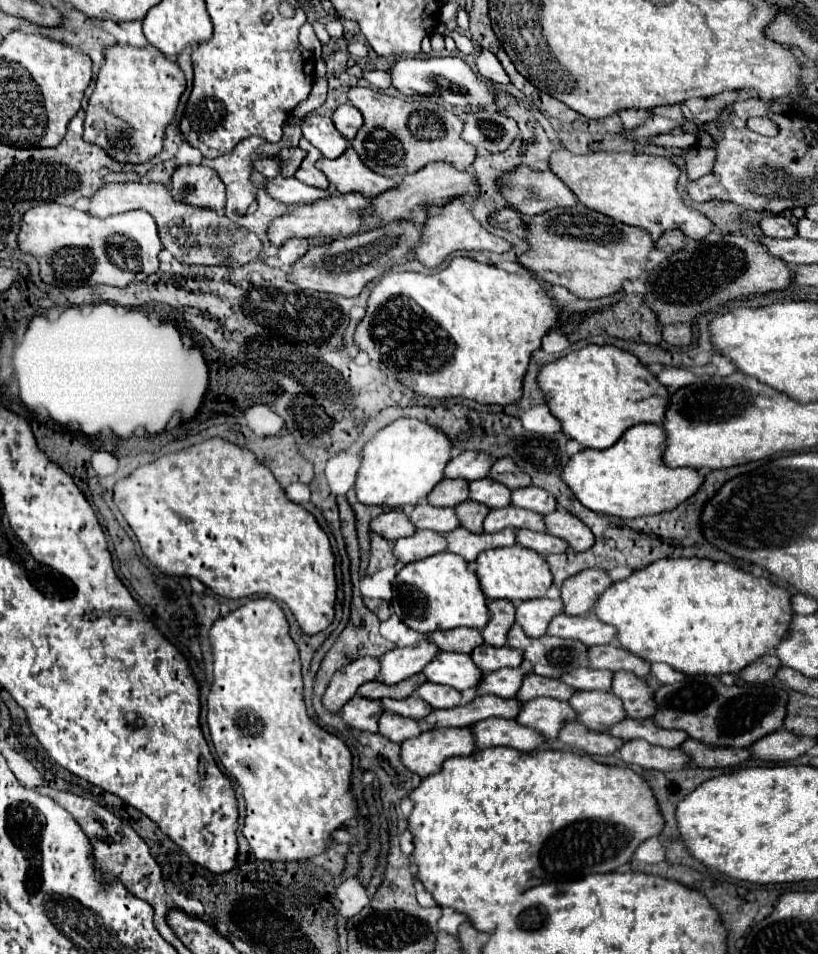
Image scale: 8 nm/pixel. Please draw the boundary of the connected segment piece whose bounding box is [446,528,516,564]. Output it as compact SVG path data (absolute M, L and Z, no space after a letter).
M456 528L446 534L448 538L448 550L454 554L460 554L466 558L466 562L474 562L476 556L488 548L498 548L498 546L514 546L516 544L516 528L504 528L502 532L494 534L474 534L464 528Z

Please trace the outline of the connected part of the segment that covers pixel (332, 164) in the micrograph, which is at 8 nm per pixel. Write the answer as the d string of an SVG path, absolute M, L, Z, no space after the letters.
M348 146L346 152L334 160L320 158L316 162L316 168L326 174L326 178L336 186L340 194L358 192L366 198L374 198L396 186L392 178L374 174L370 168L362 166L362 160L352 146Z

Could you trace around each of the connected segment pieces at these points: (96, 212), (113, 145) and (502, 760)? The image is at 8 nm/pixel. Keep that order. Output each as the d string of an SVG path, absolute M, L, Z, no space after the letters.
M124 182L124 184L106 184L96 190L90 198L88 214L96 218L106 218L112 214L122 214L130 210L146 210L158 224L158 236L166 250L174 254L176 260L184 264L204 264L204 266L244 266L258 258L262 250L262 242L256 234L248 232L246 228L238 228L232 220L224 214L214 210L196 210L194 206L178 204L170 198L170 190L162 184L138 184L138 182Z
M108 46L96 88L88 100L84 138L102 146L118 162L146 162L162 150L166 124L174 118L186 80L180 66L154 46Z
M500 746L500 748L476 750L470 756L454 756L442 764L440 772L426 776L422 780L422 784L410 792L410 798L416 802L412 814L408 816L408 826L410 826L410 832L414 834L414 846L416 848L414 848L412 858L418 866L418 880L432 894L432 898L438 902L438 906L442 906L442 908L448 906L448 908L454 908L456 912L464 912L472 920L474 928L478 928L482 932L492 932L496 928L498 920L510 914L516 898L522 892L526 892L528 888L538 886L538 884L546 884L546 882L578 880L578 878L588 876L588 874L614 872L618 866L624 866L632 858L632 854L636 852L636 848L644 840L658 836L664 828L664 818L660 814L658 802L652 794L652 788L640 774L636 774L630 768L600 764L586 754L576 754L576 752L568 752L568 750L520 752L514 748L502 748Z

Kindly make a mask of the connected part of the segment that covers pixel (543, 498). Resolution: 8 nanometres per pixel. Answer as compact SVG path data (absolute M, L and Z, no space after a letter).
M528 486L528 488L518 488L512 492L512 504L520 508L534 510L538 514L550 514L556 510L556 498L538 486Z

